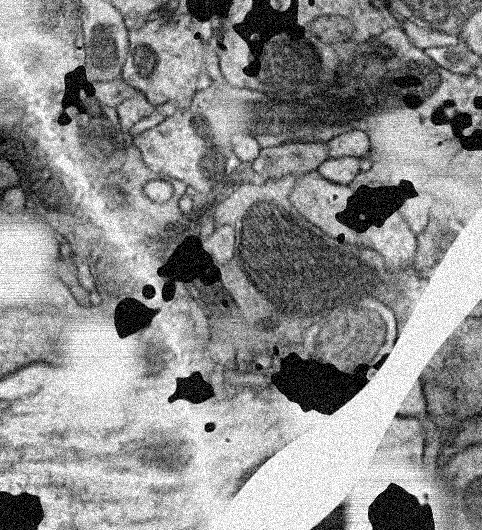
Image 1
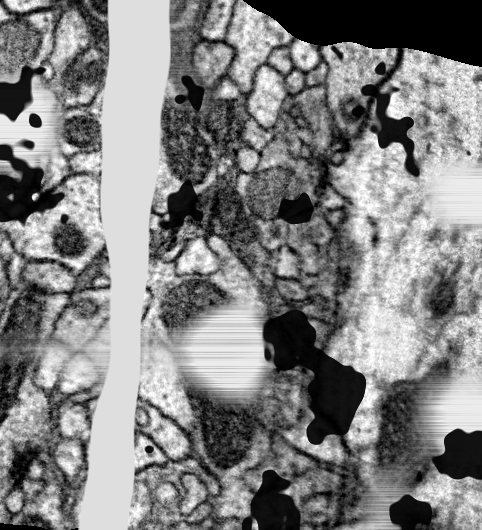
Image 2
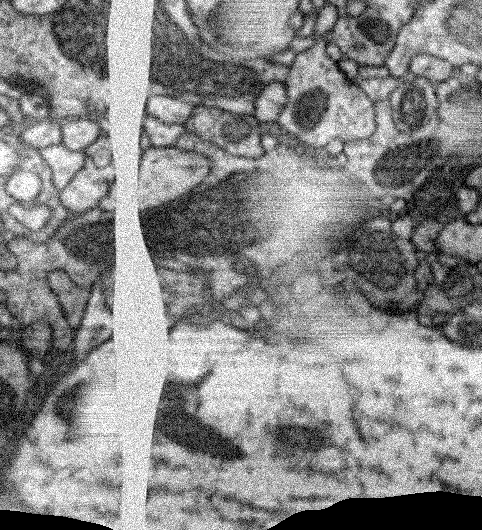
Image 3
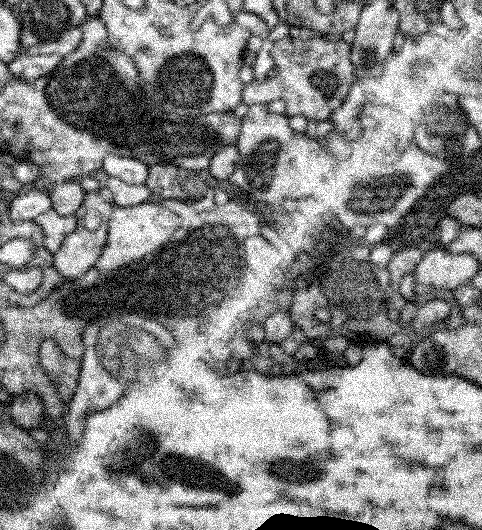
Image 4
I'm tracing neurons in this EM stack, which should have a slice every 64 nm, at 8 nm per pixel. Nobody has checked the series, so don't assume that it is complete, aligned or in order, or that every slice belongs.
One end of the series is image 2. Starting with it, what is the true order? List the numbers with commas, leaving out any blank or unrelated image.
2, 3, 4, 1

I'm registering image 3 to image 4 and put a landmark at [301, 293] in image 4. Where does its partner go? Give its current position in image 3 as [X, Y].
[326, 262]

